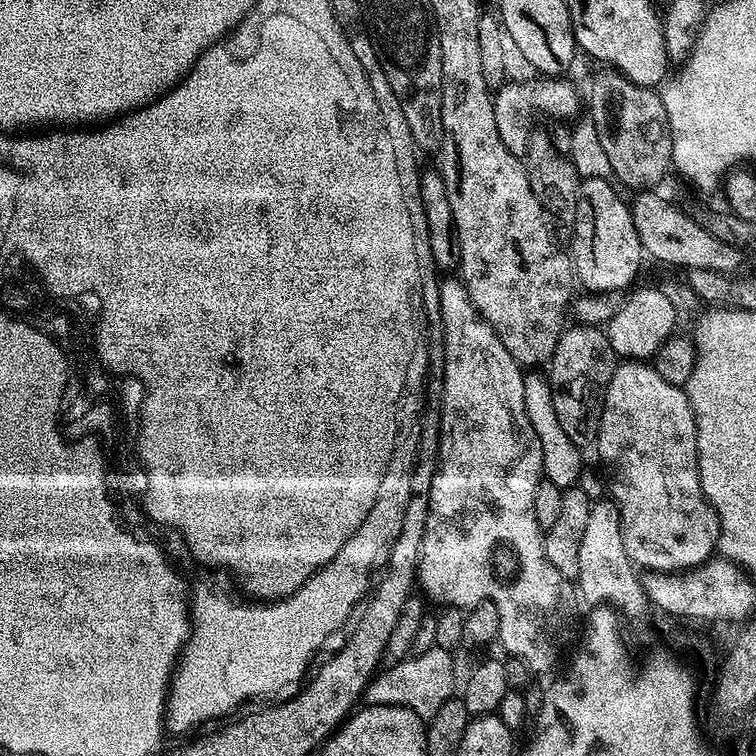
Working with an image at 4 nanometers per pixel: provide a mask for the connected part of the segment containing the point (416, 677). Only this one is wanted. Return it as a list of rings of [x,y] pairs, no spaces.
[[[433,645],[430,649],[400,660],[379,671],[364,688],[361,701],[365,707],[370,705],[402,705],[412,709],[421,719],[427,720],[438,712],[443,702],[453,697],[454,660],[453,653]]]

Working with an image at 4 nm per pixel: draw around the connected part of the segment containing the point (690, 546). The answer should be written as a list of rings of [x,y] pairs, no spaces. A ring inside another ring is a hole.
[[[620,362],[617,363],[612,380],[604,395],[604,409],[600,415],[600,429],[596,432],[594,449],[600,455],[602,463],[608,467],[606,484],[610,489],[611,499],[615,500],[620,508],[620,521],[622,522],[622,546],[626,546],[626,554],[632,559],[633,565],[644,570],[654,572],[680,572],[689,568],[696,568],[703,564],[717,551],[720,543],[720,520],[716,512],[708,505],[704,497],[702,482],[700,481],[700,467],[698,466],[698,430],[696,429],[696,415],[688,401],[688,393],[684,388],[674,386],[658,378],[655,368],[648,362]]]

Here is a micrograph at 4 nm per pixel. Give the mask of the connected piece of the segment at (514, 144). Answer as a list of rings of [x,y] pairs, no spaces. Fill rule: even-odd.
[[[536,78],[540,80],[524,80],[521,84],[511,84],[505,82],[500,88],[496,89],[492,97],[494,106],[494,122],[498,125],[498,138],[502,138],[502,146],[510,150],[510,154],[523,157],[530,148],[530,133],[533,131],[532,115],[541,112],[544,116],[572,116],[576,111],[581,111],[582,96],[576,93],[576,88],[572,84],[567,84],[564,78]]]

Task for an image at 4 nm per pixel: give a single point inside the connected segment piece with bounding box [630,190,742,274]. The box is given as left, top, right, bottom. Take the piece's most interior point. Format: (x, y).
(671, 236)

